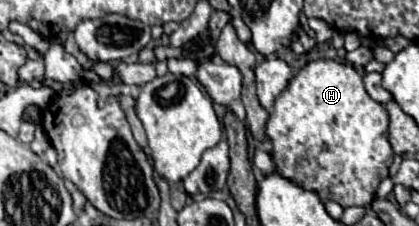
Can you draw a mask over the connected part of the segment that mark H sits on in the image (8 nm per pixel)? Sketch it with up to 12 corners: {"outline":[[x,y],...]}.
{"outline":[[312,61],[274,103],[276,171],[370,205],[394,151],[352,65]]}

